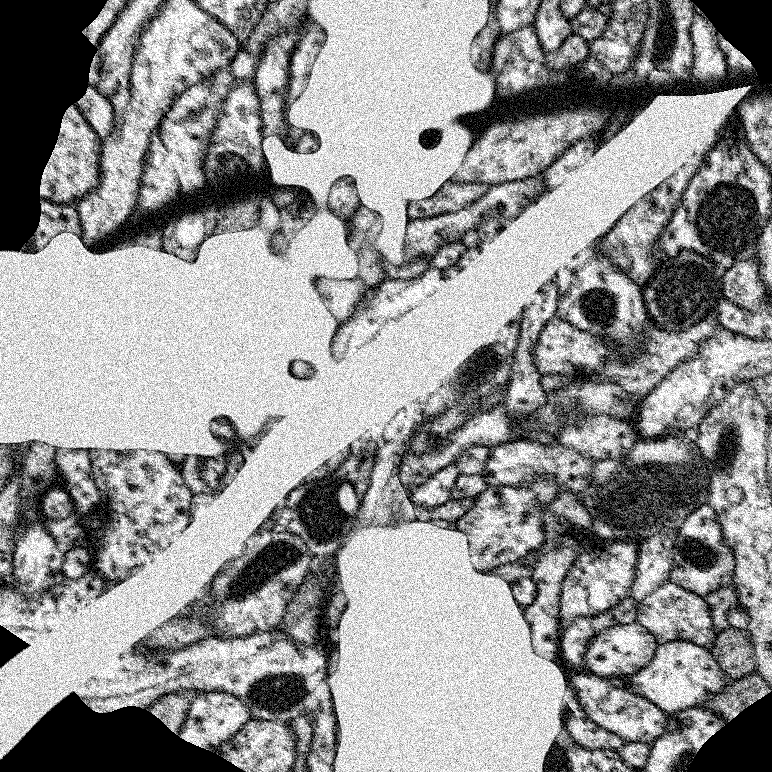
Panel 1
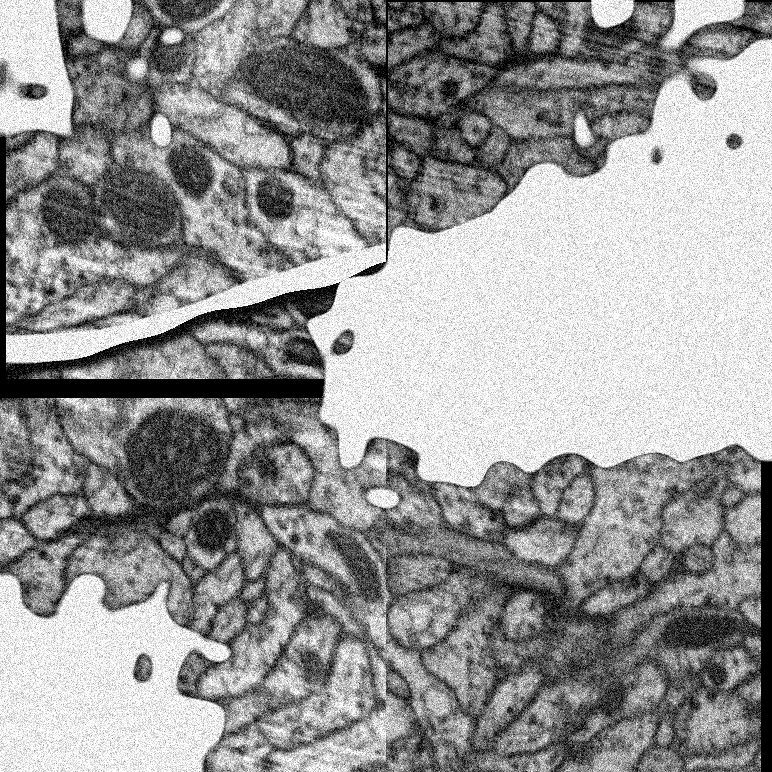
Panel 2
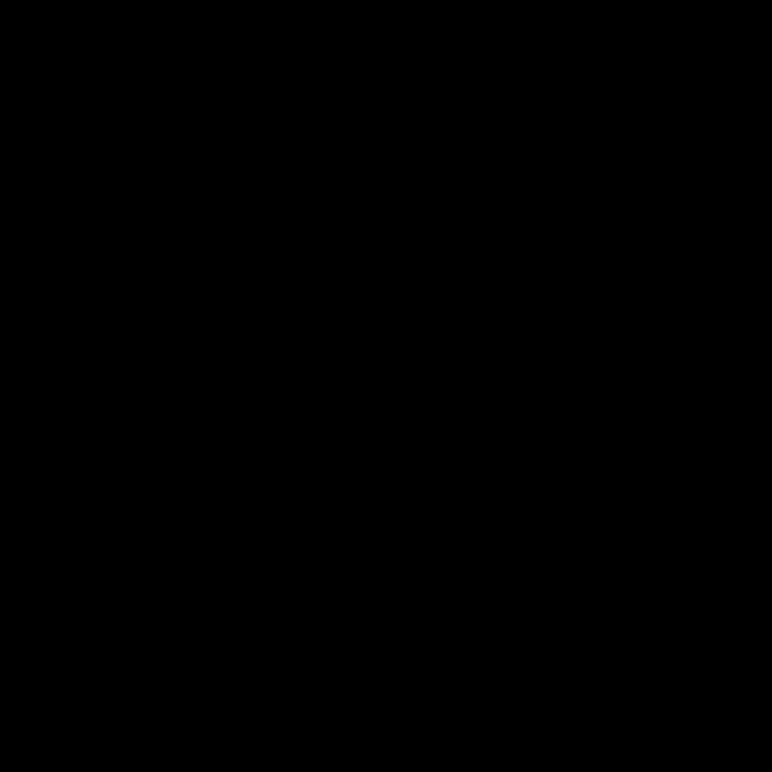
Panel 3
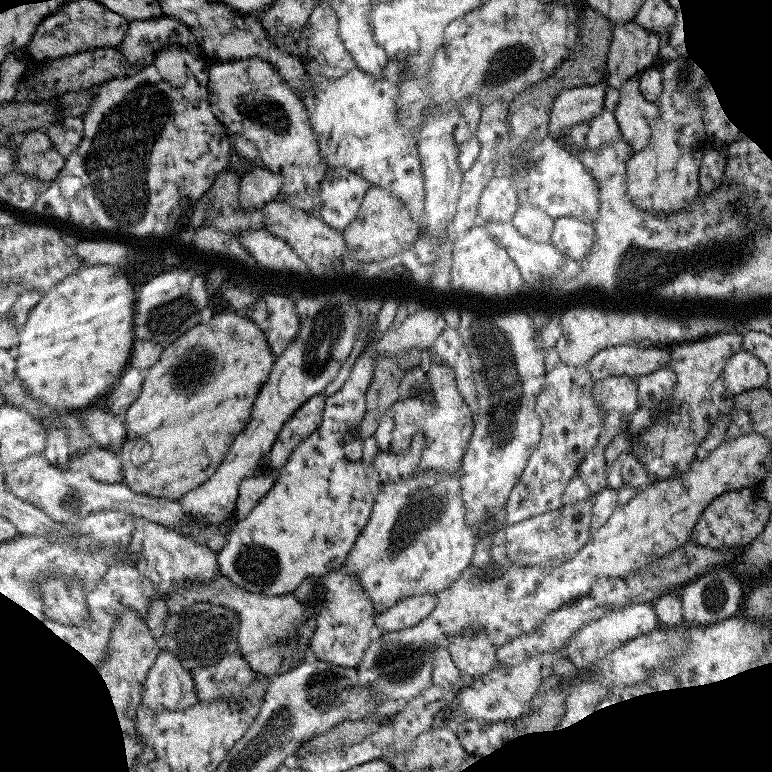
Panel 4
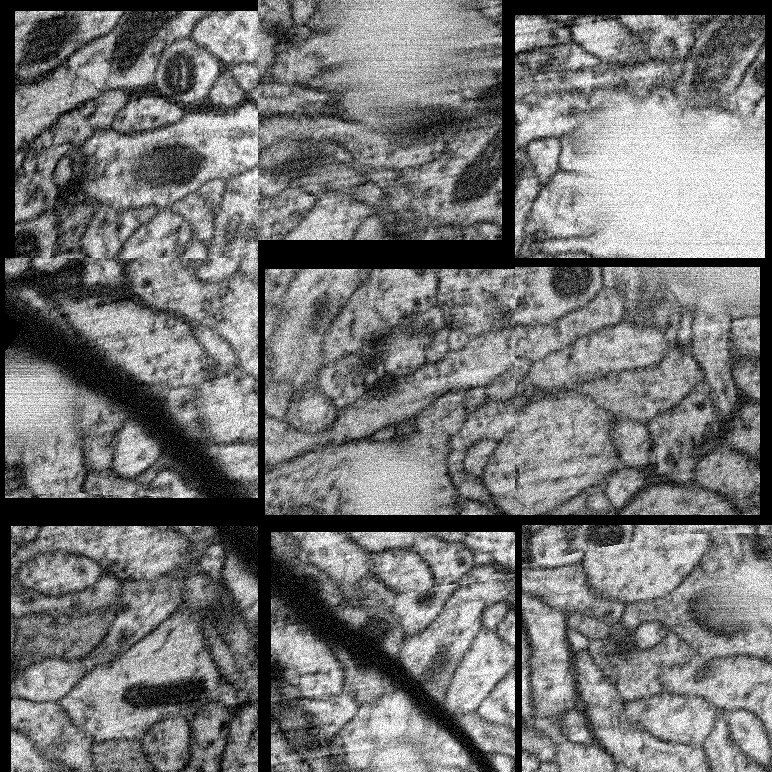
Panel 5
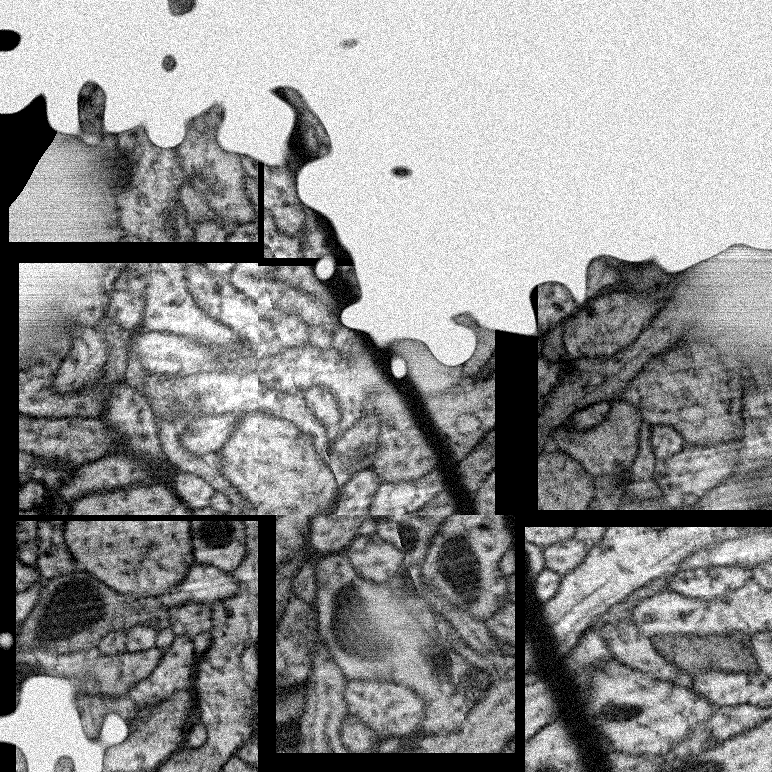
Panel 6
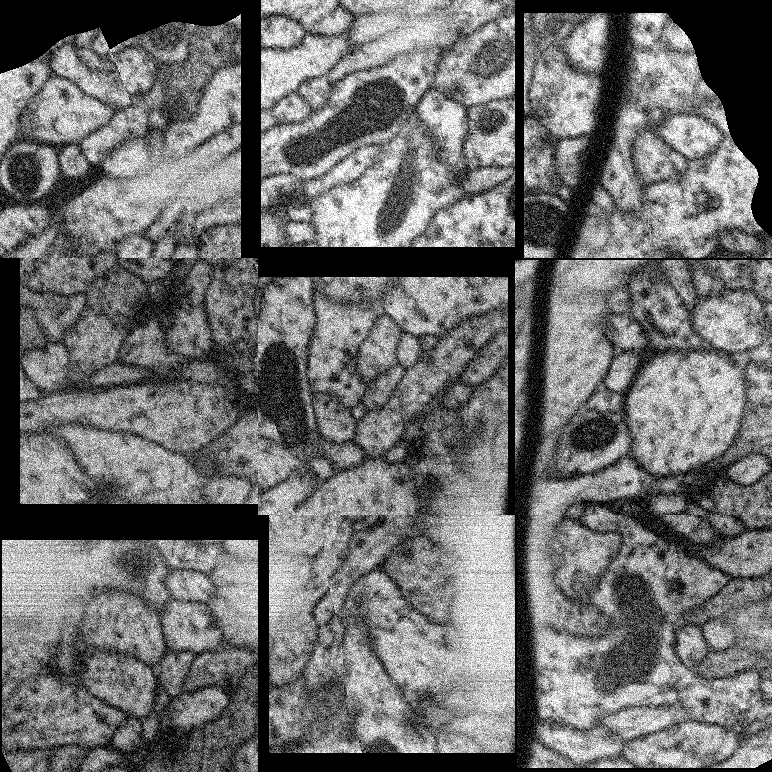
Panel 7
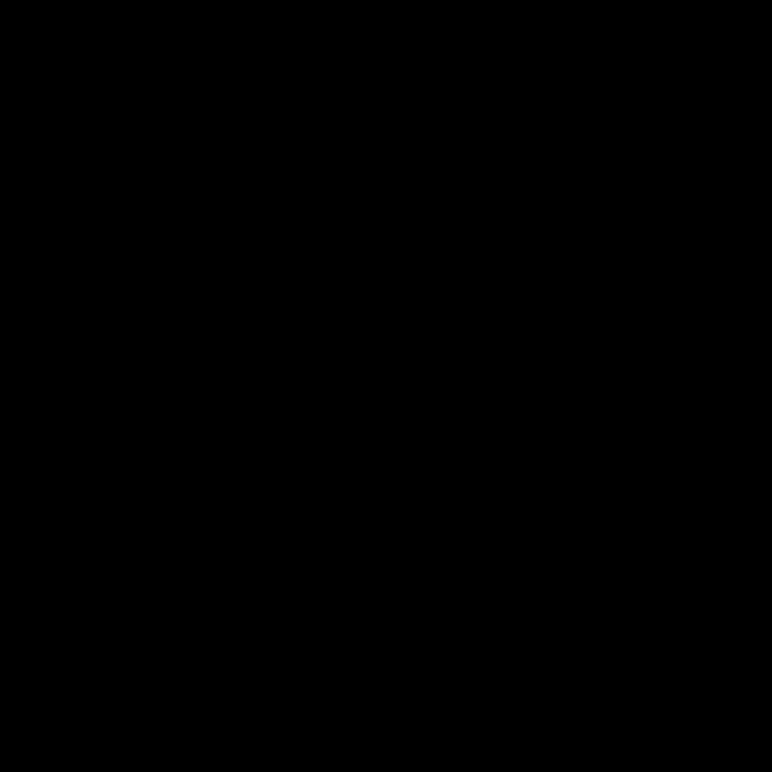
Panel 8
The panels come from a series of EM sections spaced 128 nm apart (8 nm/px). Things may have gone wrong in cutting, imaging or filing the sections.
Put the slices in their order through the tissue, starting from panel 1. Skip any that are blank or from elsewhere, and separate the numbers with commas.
1, 2, 4, 7, 5, 6

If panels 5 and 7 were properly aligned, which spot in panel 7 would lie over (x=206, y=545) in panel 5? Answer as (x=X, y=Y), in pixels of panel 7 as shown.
(x=305, y=603)

